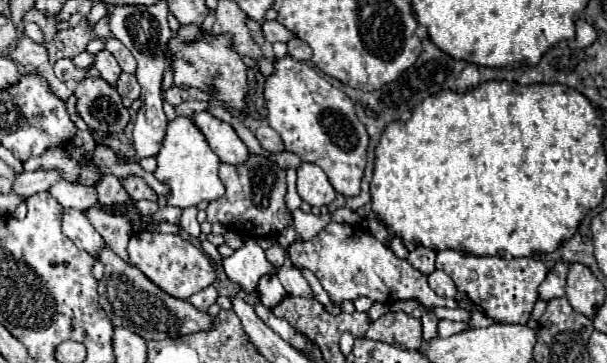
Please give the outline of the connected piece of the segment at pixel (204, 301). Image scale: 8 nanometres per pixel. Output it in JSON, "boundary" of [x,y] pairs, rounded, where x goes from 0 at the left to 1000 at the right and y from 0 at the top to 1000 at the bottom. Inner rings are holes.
{"boundary":[[[344,785],[344,791],[331,796],[328,807],[315,813],[315,818],[311,818],[311,835],[318,835],[318,840],[321,840],[325,851],[331,851],[331,857],[341,857],[341,846],[344,846],[348,835],[354,835],[354,824],[357,824],[357,796],[354,796],[351,785]]]}

